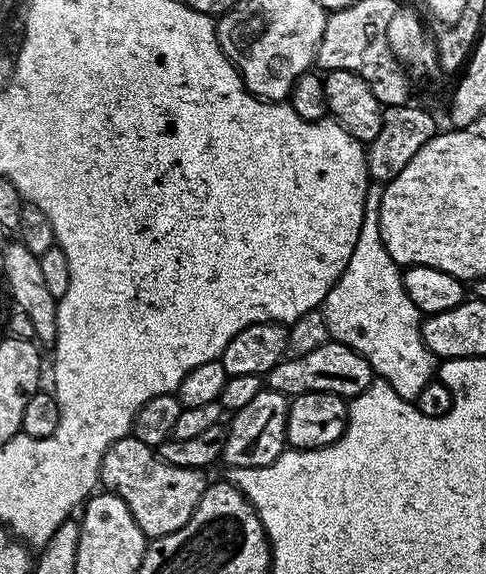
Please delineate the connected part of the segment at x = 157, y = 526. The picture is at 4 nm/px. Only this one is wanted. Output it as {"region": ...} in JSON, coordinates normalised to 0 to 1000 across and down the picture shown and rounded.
{"region":[[[272,760],[249,763],[245,770],[245,777],[233,772],[222,780],[222,787],[214,787],[214,801],[206,808],[202,824],[208,852],[247,864],[247,871],[255,871],[255,878],[263,878],[280,913],[302,939],[346,934],[346,927],[364,927],[366,922],[379,920],[379,913],[387,913],[387,906],[395,906],[395,892],[403,892],[403,878],[412,878],[412,871],[420,864],[428,845],[428,834],[422,833],[426,828],[414,819],[362,815],[354,808],[346,808],[331,798],[319,779],[296,774]]]}

